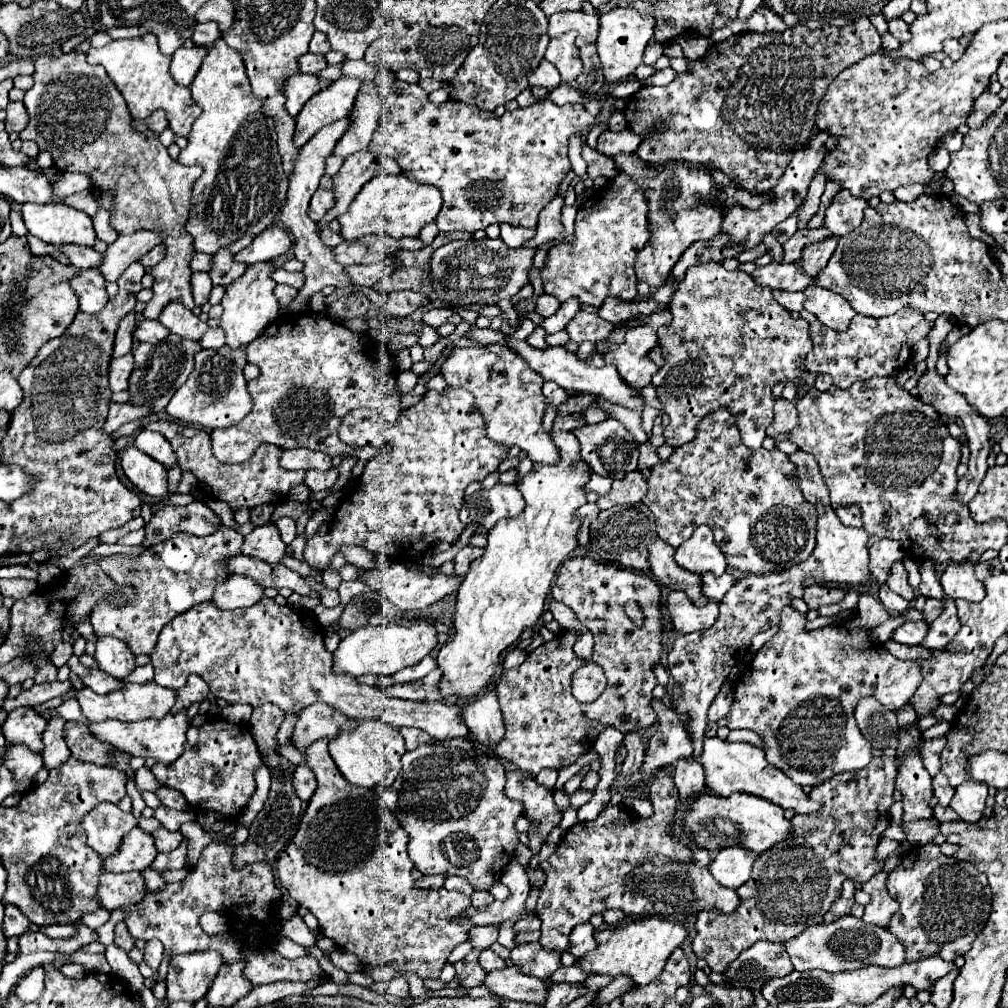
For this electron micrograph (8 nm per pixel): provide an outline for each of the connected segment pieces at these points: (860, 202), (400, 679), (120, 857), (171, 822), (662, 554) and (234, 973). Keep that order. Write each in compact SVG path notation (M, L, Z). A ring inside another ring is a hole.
M842 189L842 191L832 199L830 207L826 209L824 227L830 229L834 235L842 237L842 235L854 231L856 227L860 227L866 207L868 207L868 203L866 203L864 199L852 197L852 195L848 193L848 189Z
M432 655L424 657L420 663L408 667L408 669L402 669L400 673L394 675L394 681L396 683L406 683L406 681L418 681L422 679L424 675L428 675L432 669L436 669L436 659Z
M134 827L120 843L118 851L114 855L102 857L104 869L114 873L126 873L126 871L140 871L148 865L152 865L156 857L156 847L152 841L152 835Z
M160 805L160 807L154 811L154 817L160 821L160 825L162 825L164 829L168 829L168 831L178 831L182 823L194 819L194 813L176 811L176 809L170 809L170 807L166 807L166 805Z
M658 539L656 543L650 545L650 569L664 587L684 591L688 595L688 599L698 607L708 605L708 597L704 597L704 593L702 593L700 575L690 573L690 571L682 569L680 565L676 565L674 547L666 545L662 539Z
M222 965L216 979L212 981L208 989L208 1007L228 1007L236 997L244 997L244 993L252 991L252 985L244 981L244 975L240 973L244 965Z

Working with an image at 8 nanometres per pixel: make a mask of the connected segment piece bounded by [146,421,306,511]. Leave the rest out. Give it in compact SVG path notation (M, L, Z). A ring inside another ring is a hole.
M150 421L146 429L162 433L170 441L180 467L196 475L198 487L214 499L226 501L234 511L238 511L240 507L252 509L264 503L282 503L288 499L292 487L304 483L306 471L286 471L278 465L278 447L274 445L260 445L260 449L256 449L252 459L248 459L246 463L228 465L216 461L216 457L212 455L210 435L204 429L196 429L192 425L182 425L174 421Z

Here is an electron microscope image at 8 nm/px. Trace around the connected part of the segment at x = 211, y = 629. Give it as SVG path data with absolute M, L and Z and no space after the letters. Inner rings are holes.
M274 599L258 601L256 605L248 609L236 609L236 611L222 611L216 605L200 603L184 613L180 617L174 617L164 629L160 631L156 653L152 653L152 665L154 665L154 681L168 689L180 689L184 687L190 673L200 675L208 685L210 691L216 697L222 697L228 703L248 703L252 707L258 707L262 703L274 703L280 709L292 709L292 705L300 705L304 709L306 705L312 705L316 701L324 701L336 709L340 709L346 717L364 717L364 719L382 719L388 725L400 729L400 727L416 727L426 731L428 735L442 739L452 737L470 737L470 729L464 723L462 707L458 705L444 705L438 701L406 701L406 699L394 699L388 697L386 691L380 687L370 687L358 683L354 677L336 677L332 673L332 665L328 663L328 655L332 655L324 647L324 635L316 621L312 617L302 617L288 605L276 605Z

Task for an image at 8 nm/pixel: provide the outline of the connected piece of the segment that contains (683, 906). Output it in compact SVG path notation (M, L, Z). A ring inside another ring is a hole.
M660 775L636 787L638 795L652 803L652 817L644 819L624 803L608 807L594 821L570 827L558 841L556 851L540 863L546 881L536 911L542 919L540 943L544 949L566 951L568 933L606 909L622 909L630 919L660 915L680 923L682 913L694 915L714 909L730 915L740 907L738 893L720 887L706 867L694 863L694 847L674 835L678 827L678 793L672 777Z

